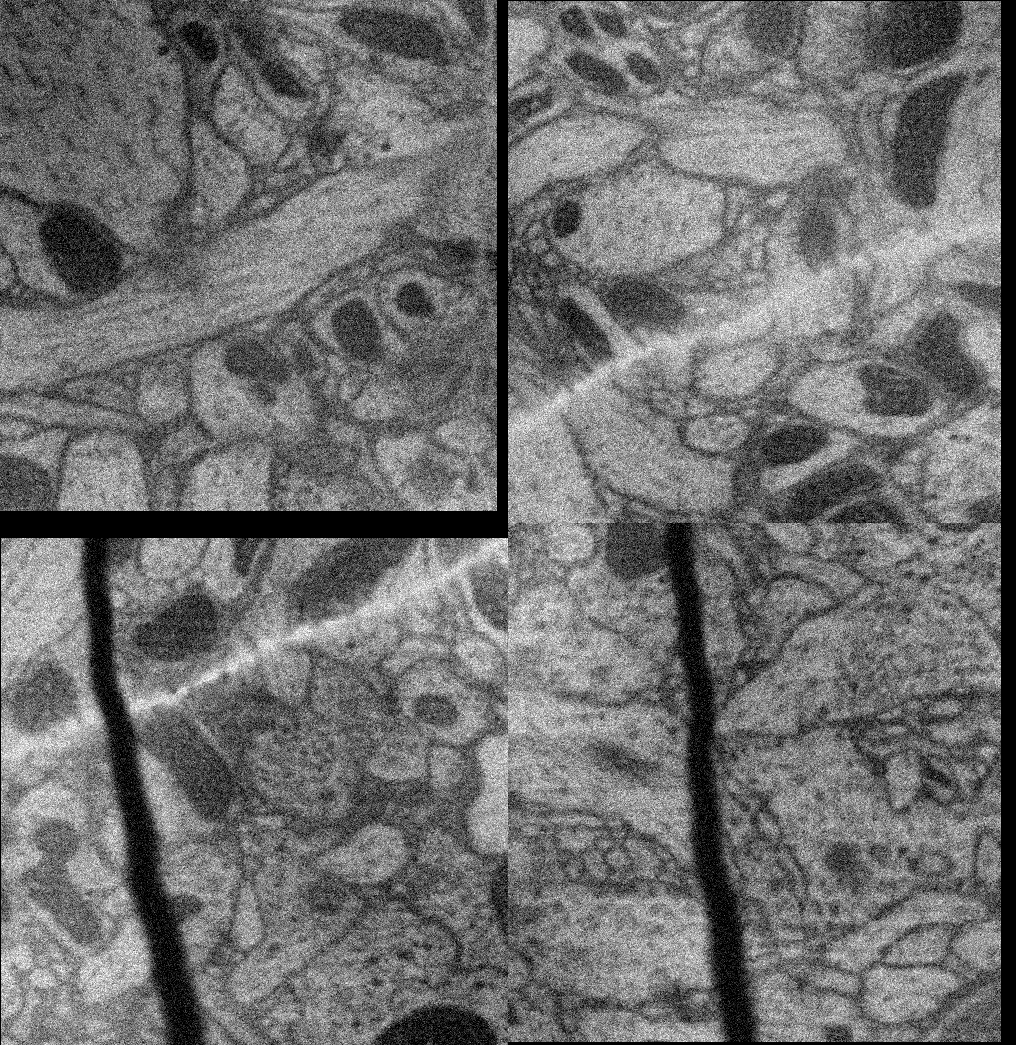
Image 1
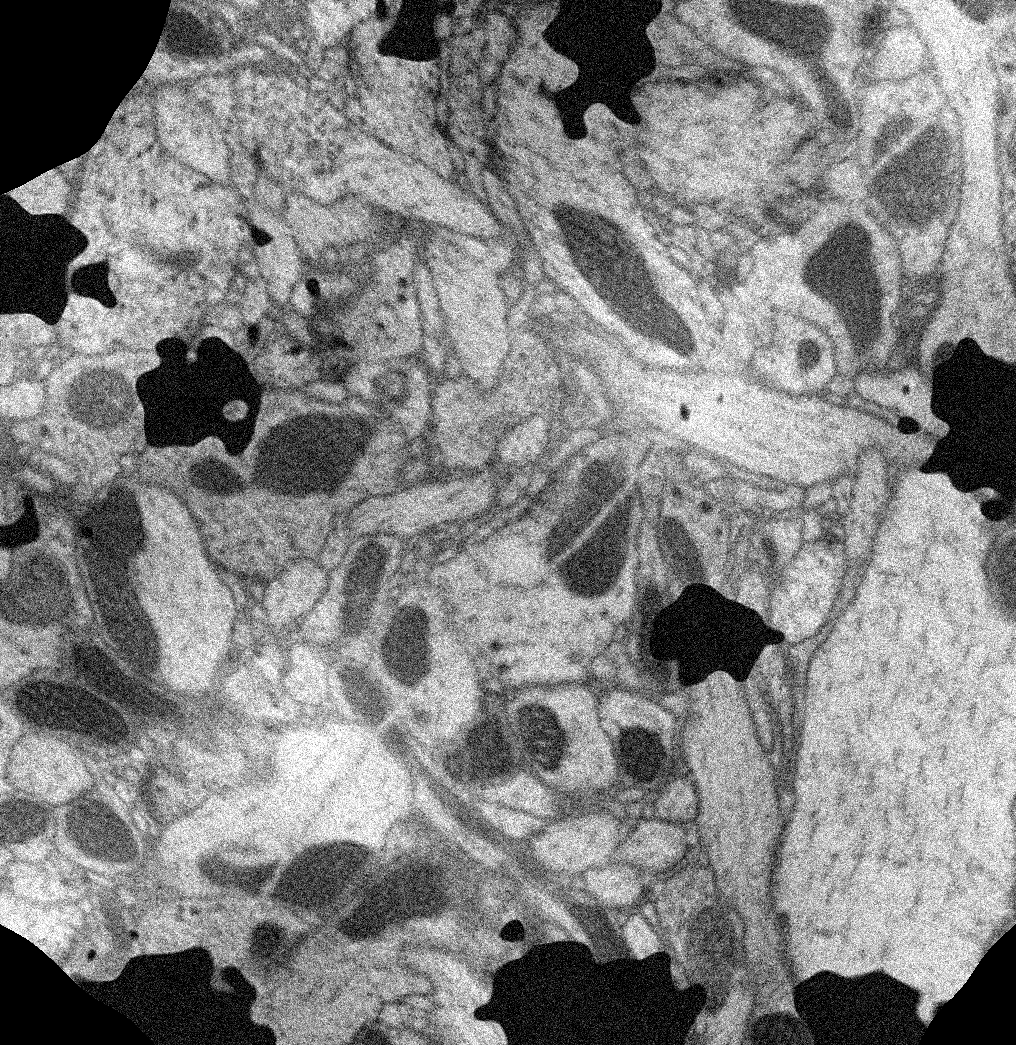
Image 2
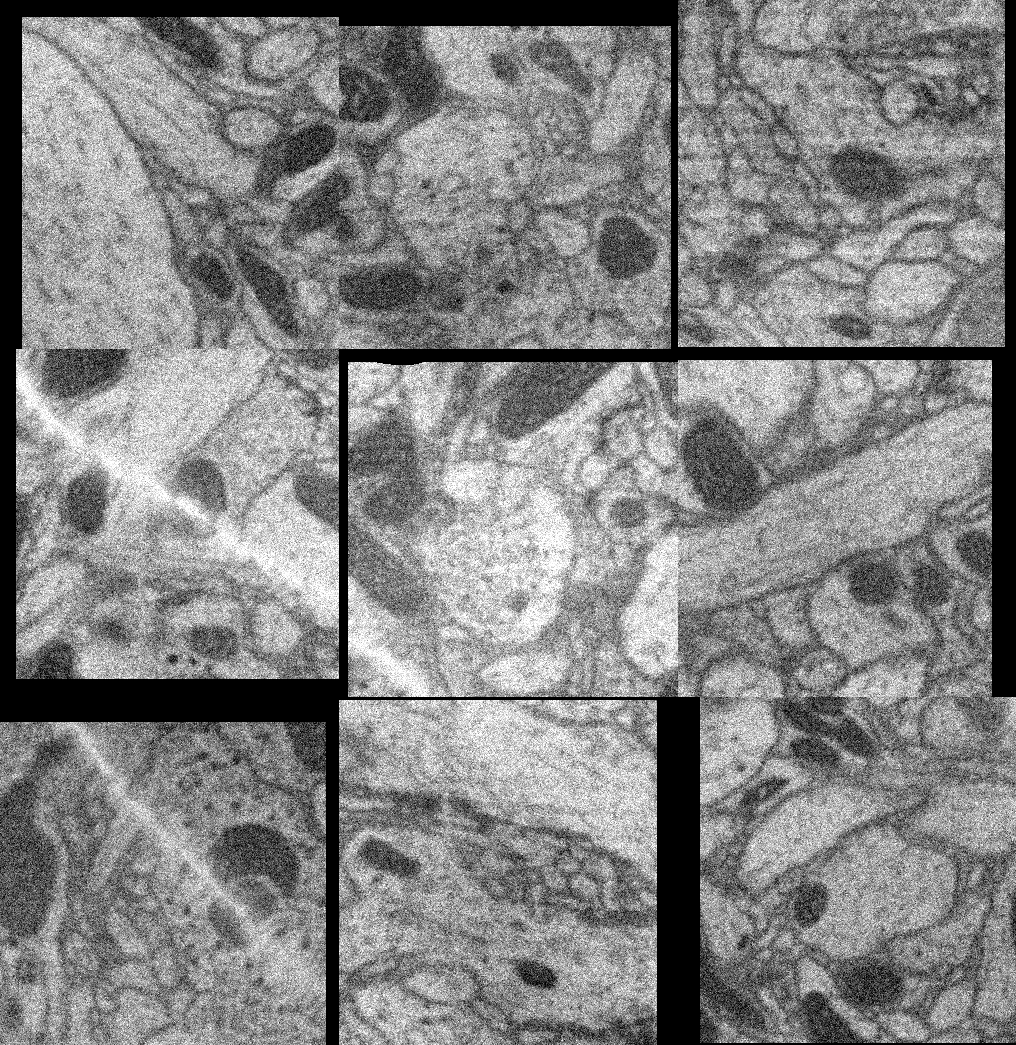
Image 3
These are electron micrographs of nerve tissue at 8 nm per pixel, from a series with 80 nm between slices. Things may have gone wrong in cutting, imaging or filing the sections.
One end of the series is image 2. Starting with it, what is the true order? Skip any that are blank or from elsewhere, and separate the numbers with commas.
2, 1, 3

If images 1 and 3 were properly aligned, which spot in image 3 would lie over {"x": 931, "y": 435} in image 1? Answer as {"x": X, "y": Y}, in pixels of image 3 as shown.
{"x": 396, "y": 143}

